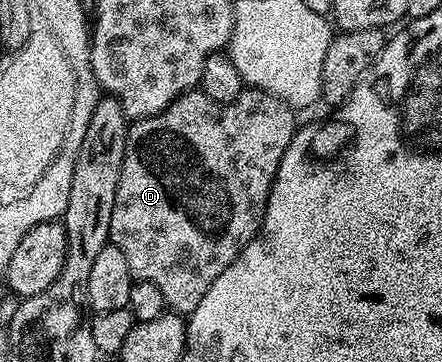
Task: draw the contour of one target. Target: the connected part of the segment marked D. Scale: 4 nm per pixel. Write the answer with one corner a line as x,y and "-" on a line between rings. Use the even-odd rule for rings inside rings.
245,87
232,102
216,102
208,98
201,91
184,93
178,99
166,107
158,115
141,117
133,120
128,126
126,135
126,155
122,159
122,175
118,179
118,191
114,195
114,211
110,214
110,235
108,240
118,251
122,251
126,258
126,264
130,267
130,275
133,281
145,281
154,283
162,291
162,299
169,310
181,315
190,315
198,303
202,303
202,295
210,291
210,283
234,263
234,259
244,250
246,243
256,237
260,224
266,211
266,203
270,199
270,191
274,179
278,175
278,163
282,163
282,155
286,155
286,147
290,147
290,139
296,134
298,128
297,114
291,105
287,105
282,99
270,95
261,89

